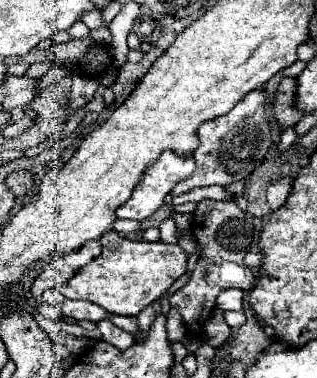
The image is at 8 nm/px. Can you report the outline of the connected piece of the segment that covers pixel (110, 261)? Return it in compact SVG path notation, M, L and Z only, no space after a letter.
M114 230L104 232L100 242L102 254L78 270L66 286L56 288L64 298L84 298L102 306L110 314L138 316L186 272L186 252L178 244L134 242L122 238Z

